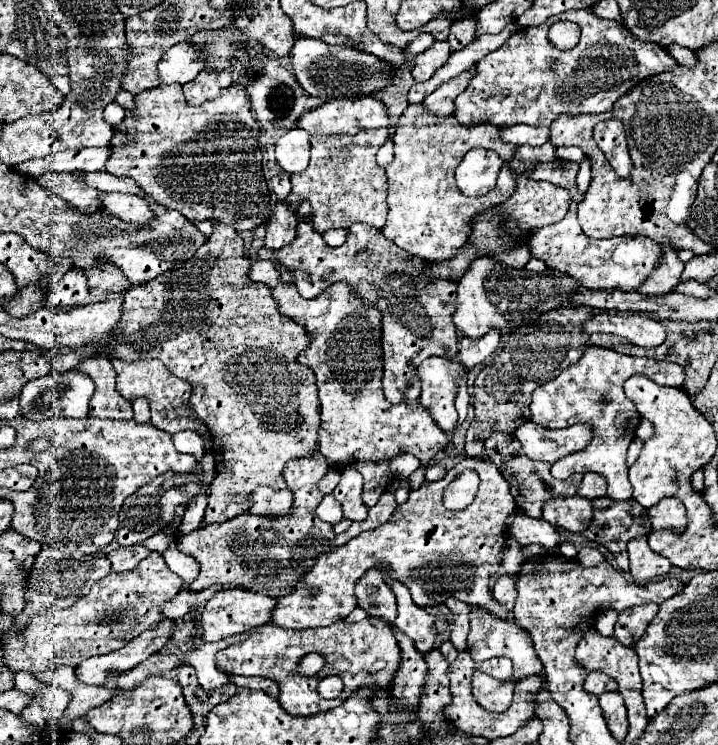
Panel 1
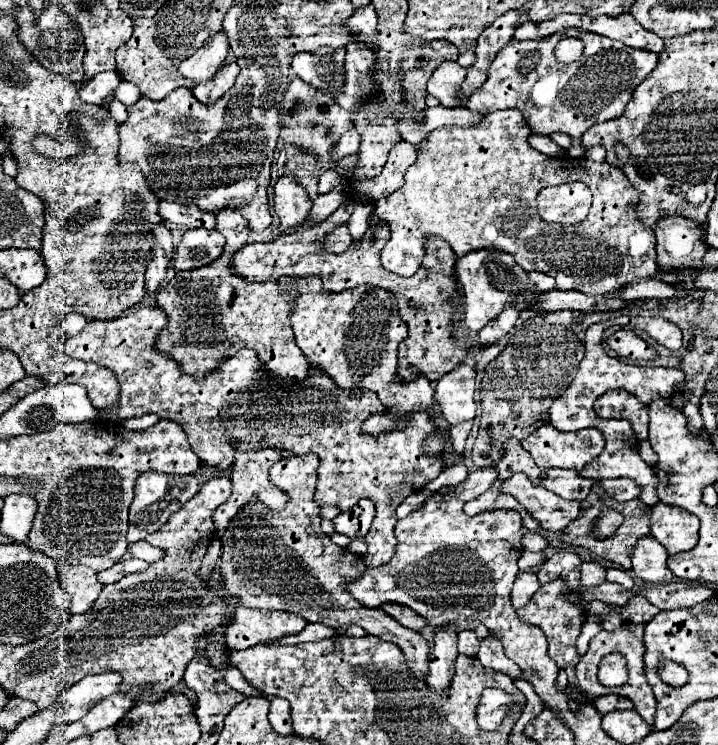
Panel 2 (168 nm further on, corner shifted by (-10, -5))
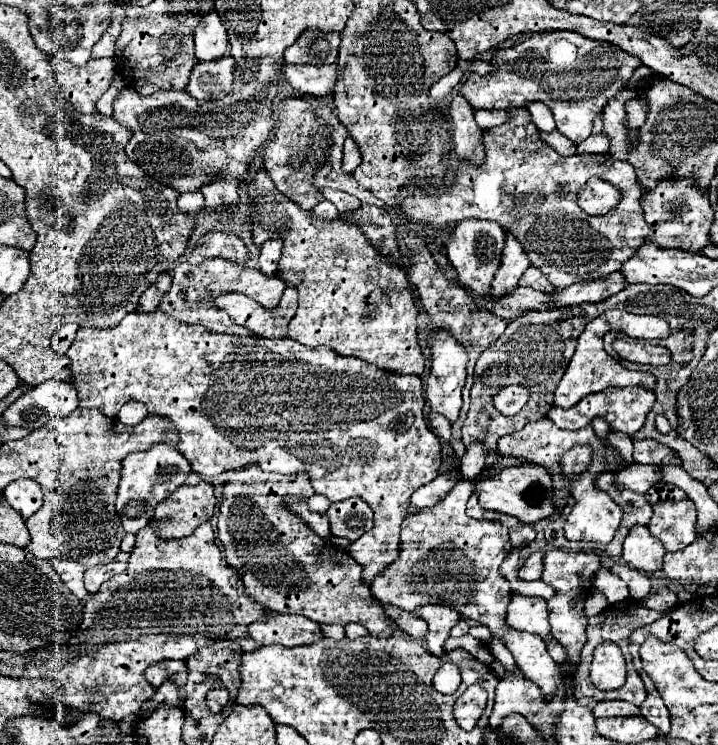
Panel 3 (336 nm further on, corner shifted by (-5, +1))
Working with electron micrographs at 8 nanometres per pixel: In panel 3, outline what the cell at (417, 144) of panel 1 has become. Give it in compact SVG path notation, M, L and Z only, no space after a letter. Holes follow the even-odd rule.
M512 108L508 112L510 120L506 124L484 132L484 166L476 168L464 160L456 170L454 184L444 188L416 188L414 196L402 200L402 212L410 220L436 230L452 228L466 218L496 220L520 240L532 266L538 266L556 290L618 272L648 236L648 224L640 208L642 188L638 186L632 164L609 154L576 154L564 158L540 140L540 130L526 108ZM592 176L612 178L612 184L622 190L620 204L606 216L588 216L576 206L578 192Z

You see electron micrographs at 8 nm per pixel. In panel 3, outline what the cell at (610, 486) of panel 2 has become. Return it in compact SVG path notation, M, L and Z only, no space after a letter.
M632 464L614 474L618 480L618 488L628 488L634 492L648 492L656 482L662 482L660 466L642 466Z

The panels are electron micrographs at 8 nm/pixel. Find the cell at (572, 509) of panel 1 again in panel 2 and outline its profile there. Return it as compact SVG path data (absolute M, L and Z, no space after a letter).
M513 474L505 480L501 492L513 494L541 522L541 526L551 532L563 532L577 520L577 516L581 516L579 500L563 500L541 486L533 486L525 474Z

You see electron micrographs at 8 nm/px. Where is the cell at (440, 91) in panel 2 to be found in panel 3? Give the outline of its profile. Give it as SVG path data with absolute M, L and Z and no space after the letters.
M460 94L454 96L450 104L450 126L452 126L452 140L454 140L454 152L468 162L482 162L484 150L482 150L482 130L474 122L472 106L462 98Z

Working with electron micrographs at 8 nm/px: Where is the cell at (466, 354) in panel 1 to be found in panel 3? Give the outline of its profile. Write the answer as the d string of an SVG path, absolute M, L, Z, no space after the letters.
M506 230L506 242L504 242L504 250L502 250L502 262L498 268L498 274L494 276L492 282L492 296L504 296L506 292L514 290L518 286L520 276L526 272L526 268L530 268L530 260L526 258L526 252L522 250L520 242L514 238L514 234L510 234Z

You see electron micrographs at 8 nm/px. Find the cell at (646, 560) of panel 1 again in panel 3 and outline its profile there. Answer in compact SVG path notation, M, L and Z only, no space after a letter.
M638 524L630 528L630 534L624 540L624 552L622 558L628 566L644 572L644 574L656 574L662 570L662 558L666 550L664 546L648 532L646 526Z

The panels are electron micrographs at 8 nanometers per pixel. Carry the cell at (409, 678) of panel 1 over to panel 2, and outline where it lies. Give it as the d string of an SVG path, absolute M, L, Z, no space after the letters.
M313 452L307 456L281 458L271 468L269 478L277 488L281 488L283 492L289 494L289 504L285 506L285 510L273 512L273 510L267 510L261 502L251 502L235 516L235 520L229 522L229 526L221 538L223 556L219 560L219 576L221 576L219 584L221 584L223 592L227 596L237 598L237 602L241 606L247 606L247 608L295 612L295 614L303 616L307 622L321 622L321 624L331 626L331 628L357 624L357 626L365 628L367 634L375 634L383 640L391 640L393 644L397 644L403 650L403 654L407 658L407 666L413 672L413 676L419 680L425 680L427 668L429 668L429 644L427 644L427 640L419 632L401 626L397 620L393 620L385 612L363 608L351 594L345 592L345 582L361 576L365 562L361 556L355 556L347 548L337 546L327 534L317 530L317 528L321 528L321 506L315 504L317 468L319 468L319 456L315 456Z

